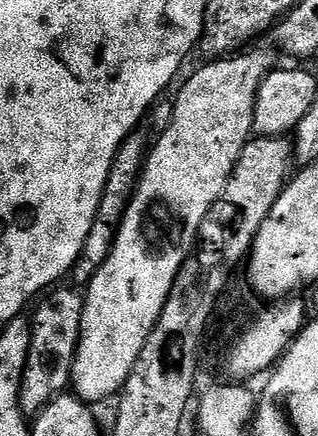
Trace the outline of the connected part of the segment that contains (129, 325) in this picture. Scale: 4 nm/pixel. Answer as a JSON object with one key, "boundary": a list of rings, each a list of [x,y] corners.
{"boundary":[[[251,47],[245,54],[231,54],[225,58],[211,59],[209,62],[206,62],[206,65],[199,72],[194,72],[187,78],[186,85],[178,92],[178,97],[172,100],[174,113],[172,114],[171,125],[161,129],[159,136],[162,137],[159,140],[157,137],[153,141],[146,158],[146,163],[142,169],[142,175],[138,178],[138,189],[134,192],[134,197],[130,199],[130,205],[127,206],[126,213],[122,216],[115,231],[112,250],[108,254],[104,266],[100,266],[98,273],[90,279],[89,284],[85,285],[84,299],[82,302],[82,321],[80,322],[80,338],[78,339],[78,349],[76,350],[74,369],[72,370],[70,379],[72,381],[73,395],[77,396],[80,400],[86,401],[91,406],[98,406],[101,400],[106,400],[109,396],[111,398],[117,397],[121,393],[122,385],[125,384],[128,374],[132,370],[132,366],[136,366],[136,358],[140,358],[140,350],[144,350],[144,342],[148,342],[148,334],[152,334],[152,330],[164,310],[164,302],[168,302],[168,294],[176,282],[178,271],[182,269],[182,263],[186,261],[187,256],[191,255],[194,241],[198,239],[200,222],[204,222],[204,214],[208,214],[208,210],[212,210],[212,206],[220,198],[220,194],[224,194],[224,186],[228,186],[228,178],[240,158],[240,150],[244,150],[246,143],[252,139],[256,94],[260,90],[262,80],[269,72],[274,71],[276,67],[276,61],[274,61],[275,49],[273,47],[270,47],[271,49],[253,48]]]}

